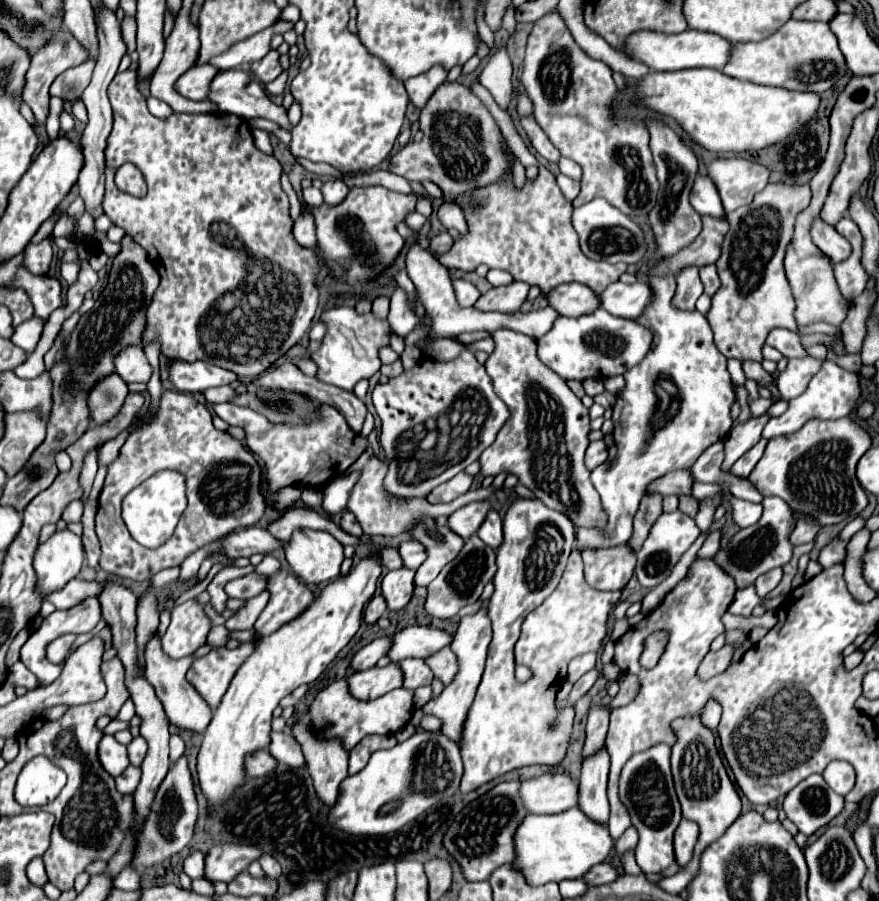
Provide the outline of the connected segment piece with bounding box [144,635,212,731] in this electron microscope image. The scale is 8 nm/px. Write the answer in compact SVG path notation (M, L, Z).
M154 635L148 643L146 643L146 655L152 655L154 649L158 647L158 685L154 685L158 699L162 701L170 723L182 727L182 729L192 729L192 731L204 731L206 729L206 719L210 719L212 711L208 709L206 701L198 695L198 691L186 681L186 671L190 669L190 665L196 661L196 657L182 657L182 659L172 659L168 657L162 647L160 647L160 635Z

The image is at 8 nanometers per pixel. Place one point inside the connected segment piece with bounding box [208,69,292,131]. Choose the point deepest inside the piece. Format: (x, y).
(235, 92)

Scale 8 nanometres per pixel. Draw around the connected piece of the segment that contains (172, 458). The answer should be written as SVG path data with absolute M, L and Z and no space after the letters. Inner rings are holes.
M162 391L158 411L152 413L148 409L142 415L138 415L136 421L138 421L138 427L128 435L126 443L120 449L118 459L108 467L104 489L98 499L96 533L102 543L102 559L100 559L99 565L106 573L116 575L116 577L134 579L134 581L148 581L154 573L180 565L190 553L194 553L196 549L200 549L212 541L226 537L230 531L256 525L272 503L262 493L262 467L254 459L252 451L248 447L244 447L238 439L234 439L230 433L218 431L212 425L210 411L206 409L206 405L202 405L198 399L194 399L194 395ZM160 469L174 469L186 477L188 507L186 507L184 515L180 517L180 523L178 523L174 535L162 547L148 549L148 547L142 547L140 543L136 543L132 539L132 535L128 533L128 529L122 521L122 515L120 515L120 503L126 497L126 493L130 493L136 485L140 485L142 481L146 481L152 473L156 473Z

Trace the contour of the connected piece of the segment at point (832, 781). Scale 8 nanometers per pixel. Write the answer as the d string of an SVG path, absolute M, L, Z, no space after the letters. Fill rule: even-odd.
M832 761L824 771L826 783L840 795L848 795L856 783L854 769L844 761Z

